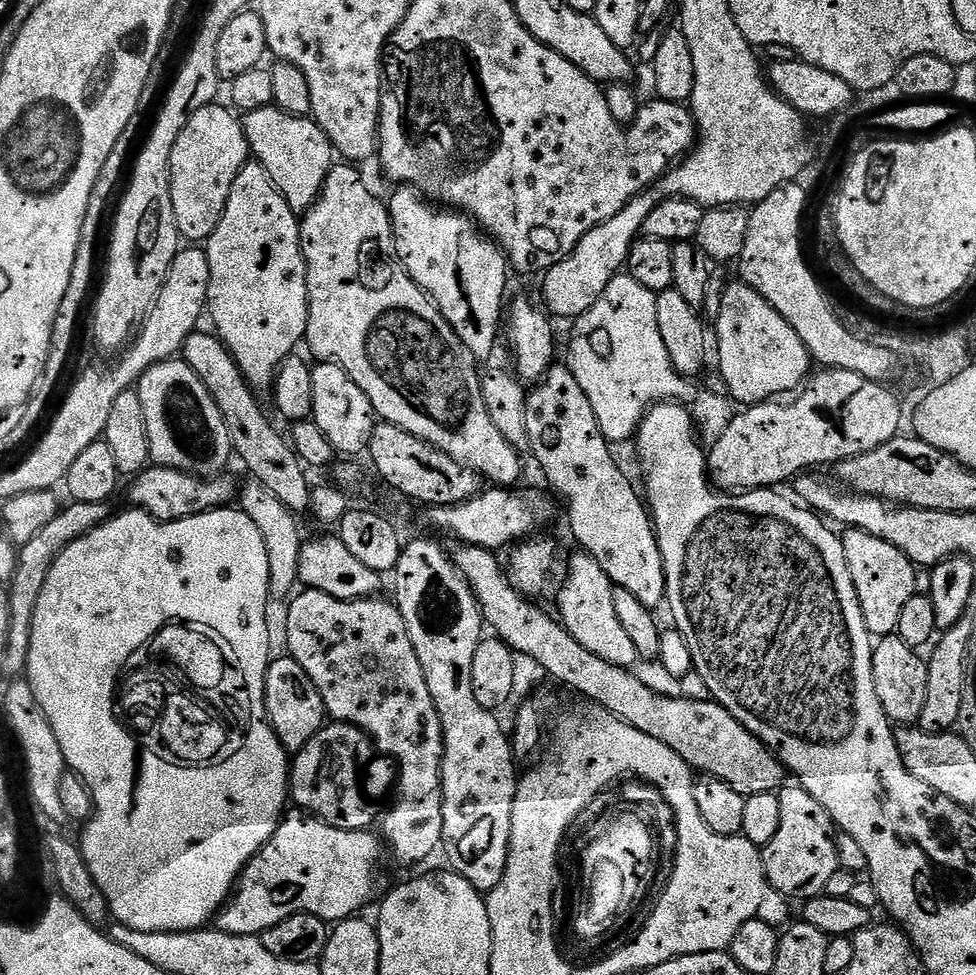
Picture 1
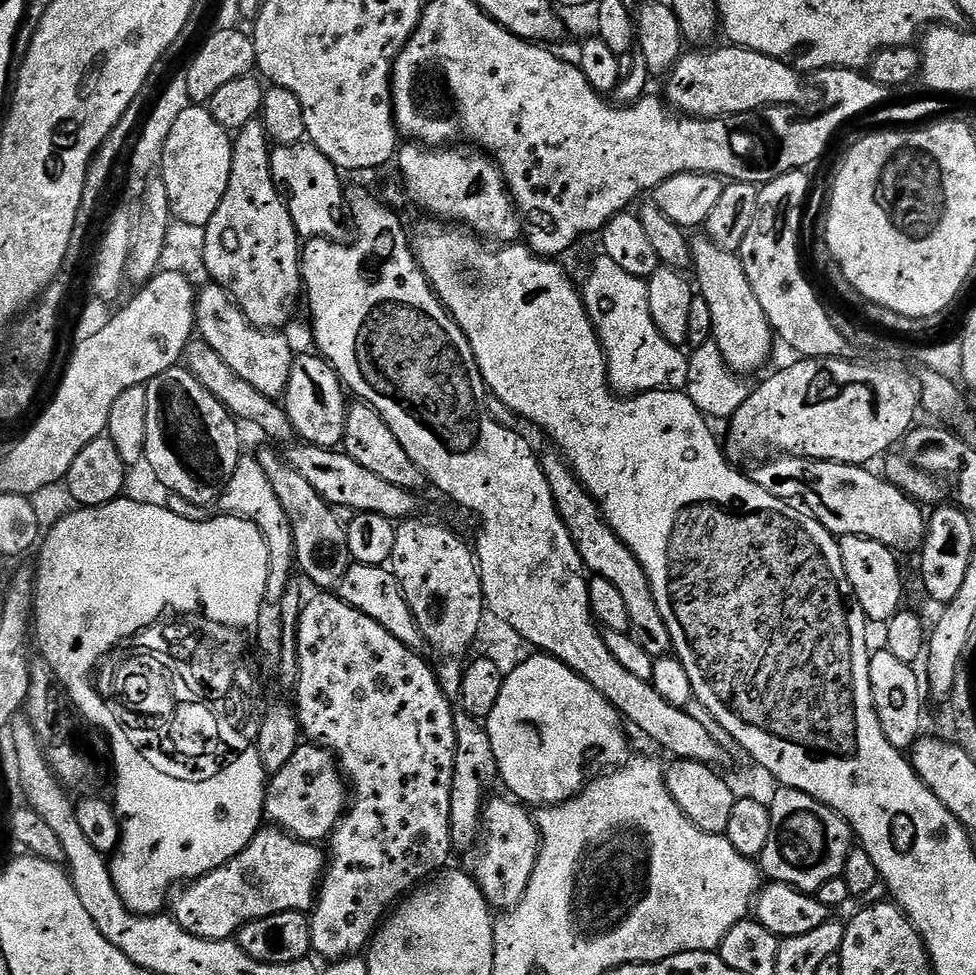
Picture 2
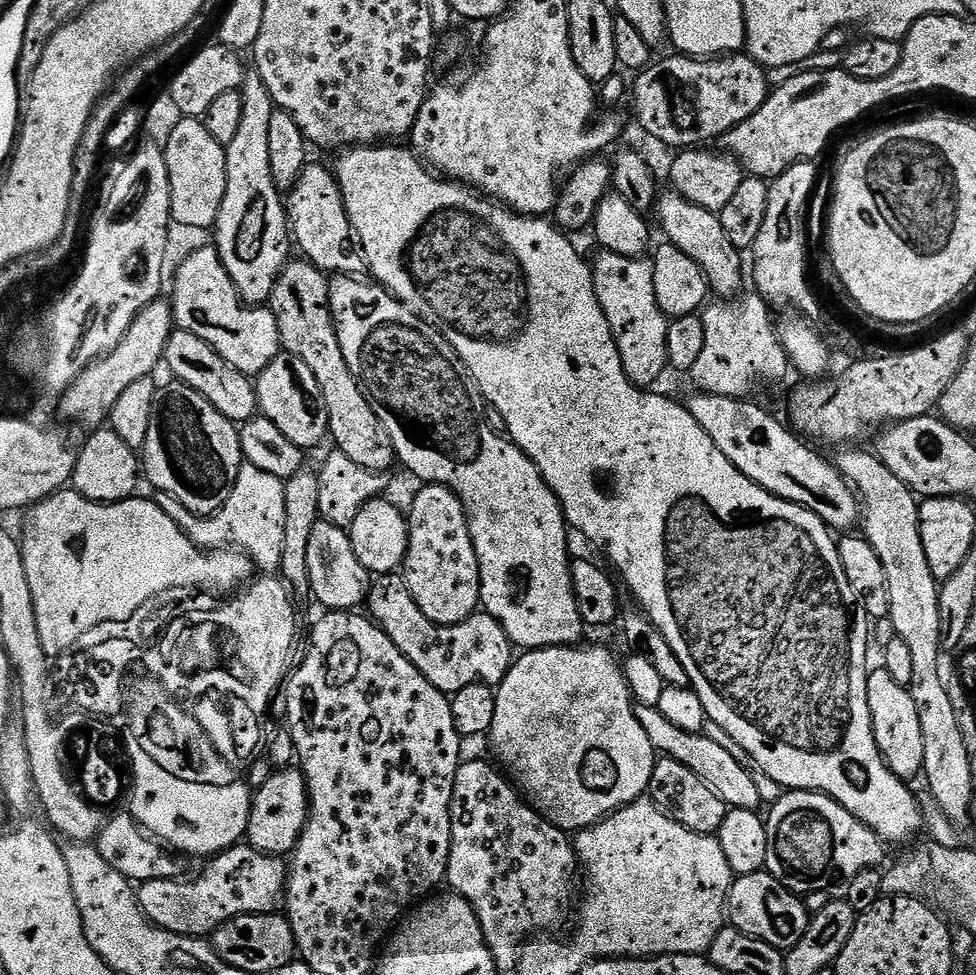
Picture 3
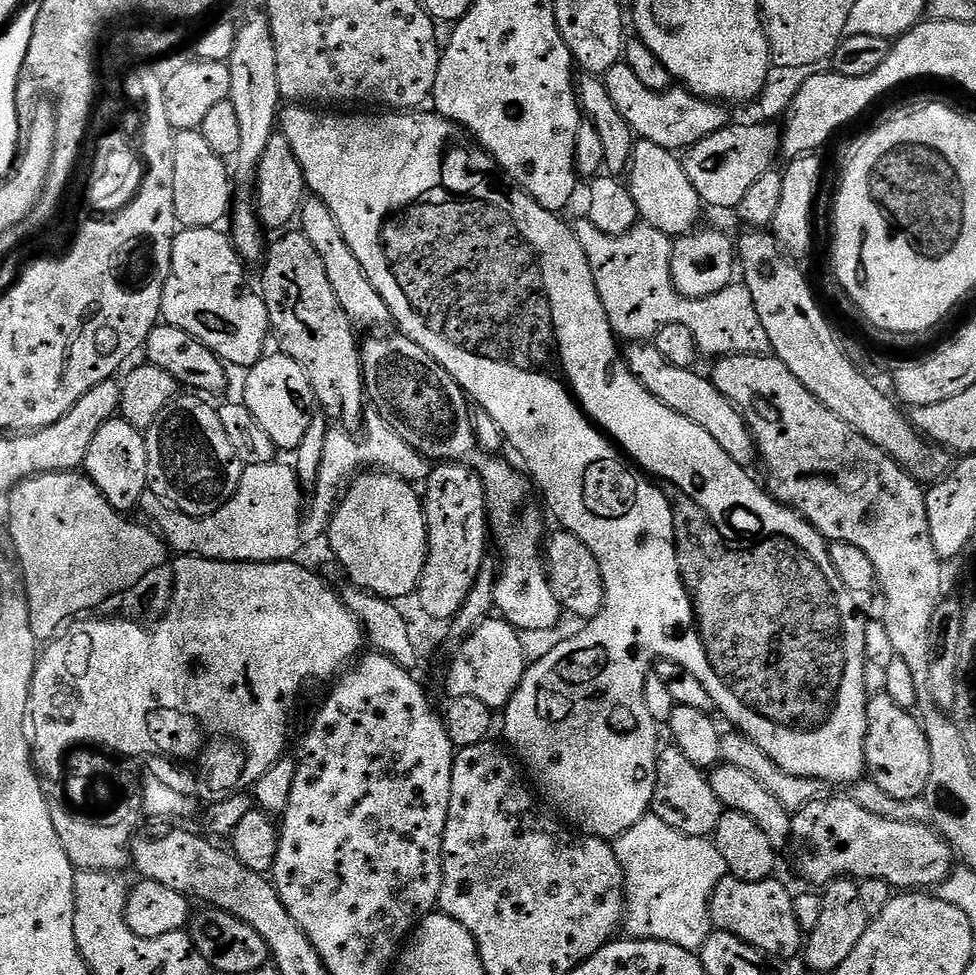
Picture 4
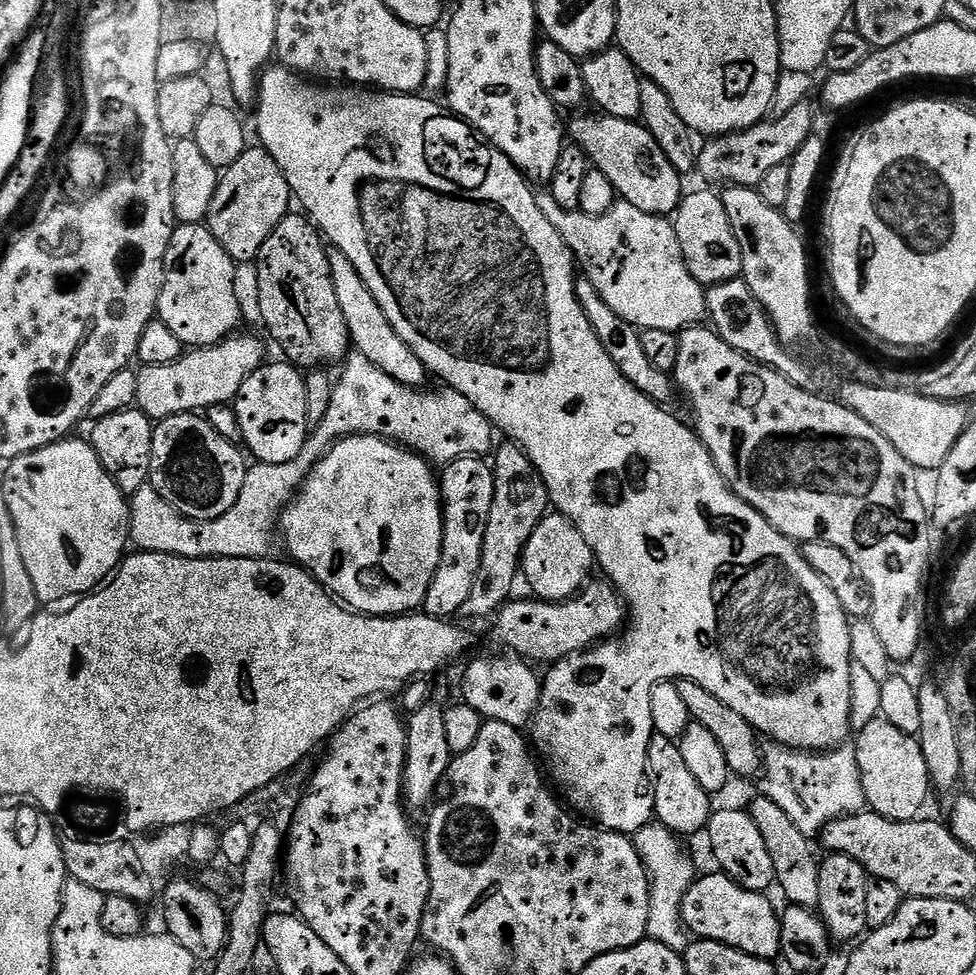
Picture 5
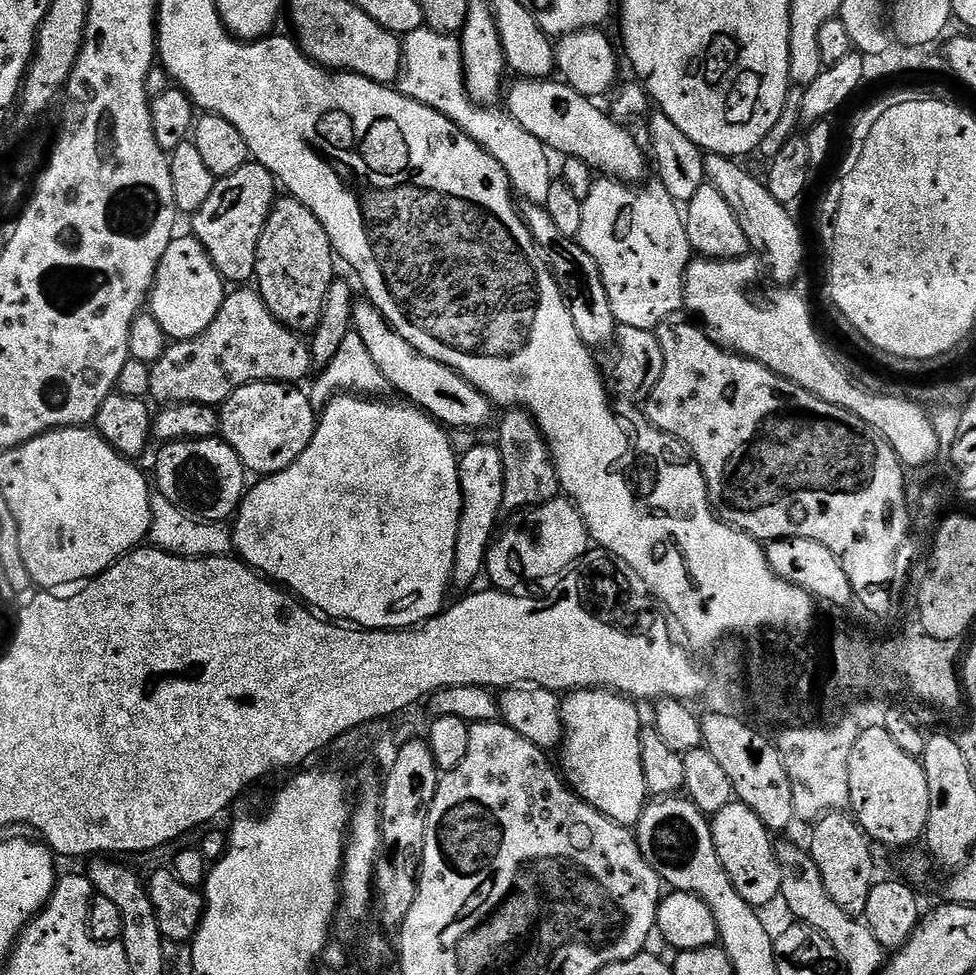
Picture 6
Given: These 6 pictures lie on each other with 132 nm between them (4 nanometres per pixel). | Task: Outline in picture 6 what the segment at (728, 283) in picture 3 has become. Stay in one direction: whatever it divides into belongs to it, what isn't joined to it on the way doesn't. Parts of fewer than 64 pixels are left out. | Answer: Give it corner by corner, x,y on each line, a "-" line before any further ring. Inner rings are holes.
520,78
515,82
517,84
513,88
511,85
506,92
506,111
520,123
522,130
541,140
545,148
553,153
561,152
561,157
586,162
601,177
620,180
624,184
639,185
645,179
643,176
650,172
649,153
642,144
640,149
639,142
628,133
625,125
613,120
605,109
603,112
596,105
599,103
578,94
578,90
556,78

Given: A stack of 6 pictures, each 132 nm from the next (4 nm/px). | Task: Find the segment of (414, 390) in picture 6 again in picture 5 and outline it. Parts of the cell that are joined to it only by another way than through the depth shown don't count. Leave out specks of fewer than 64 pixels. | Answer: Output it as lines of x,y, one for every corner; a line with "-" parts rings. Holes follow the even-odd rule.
334,247
328,248
328,261
330,262
330,278
334,282
334,294
338,298
342,318
346,318
351,347
357,352
366,354
366,358
370,358
374,366
386,370
390,378
402,382
408,388
419,389
423,385
420,383
426,378
429,379
428,369
418,358
418,354
414,354
414,350
410,350
410,346
402,342
394,326
390,326
386,314
382,314
382,306
378,306
374,294
370,294
370,286
366,286
366,282
362,282
362,274
354,270
354,262
350,262
350,258
342,254
342,250

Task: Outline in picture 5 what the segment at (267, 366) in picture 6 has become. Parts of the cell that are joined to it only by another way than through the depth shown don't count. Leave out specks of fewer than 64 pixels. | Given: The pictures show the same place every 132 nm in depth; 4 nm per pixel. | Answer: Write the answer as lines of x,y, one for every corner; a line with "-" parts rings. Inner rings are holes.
233,334
216,344
185,351
174,362
162,366
143,365
136,372
138,394
135,407
152,421
159,422
174,414
199,413
215,404
232,404
242,382
265,363
264,344
256,336

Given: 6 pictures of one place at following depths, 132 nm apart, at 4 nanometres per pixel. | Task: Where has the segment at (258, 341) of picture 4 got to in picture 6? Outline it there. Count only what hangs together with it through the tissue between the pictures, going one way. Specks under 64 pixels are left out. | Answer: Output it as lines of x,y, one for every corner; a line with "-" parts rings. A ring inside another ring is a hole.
191,234
177,235
166,246
166,254
158,262
156,282
152,285
150,297
150,311
152,317
162,326
162,330
168,335
169,341
189,340
214,318
218,318
218,310
222,310
222,302
226,295
226,282
218,274
214,262
210,262
208,252

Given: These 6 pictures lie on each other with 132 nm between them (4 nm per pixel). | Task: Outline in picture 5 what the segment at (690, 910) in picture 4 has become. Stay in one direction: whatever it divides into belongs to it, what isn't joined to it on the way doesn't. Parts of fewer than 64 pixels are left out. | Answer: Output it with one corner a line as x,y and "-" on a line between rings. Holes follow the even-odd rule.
659,822
650,823
641,832
635,833
634,843
652,882
652,909
647,939
657,940
673,948
675,952
683,953
690,943
690,936
680,919
680,907
682,898
694,879
692,860
680,845
683,844
681,837

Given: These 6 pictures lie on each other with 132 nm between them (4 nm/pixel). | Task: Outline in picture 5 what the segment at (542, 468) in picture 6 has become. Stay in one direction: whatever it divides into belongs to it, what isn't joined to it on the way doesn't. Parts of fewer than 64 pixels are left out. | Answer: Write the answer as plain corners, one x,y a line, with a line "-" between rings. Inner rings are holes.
504,442
504,445
497,447
494,452
494,457
491,461
492,473
494,474
494,502
490,506
490,518
486,518
486,538
482,538
482,562
478,562
478,575
474,577
474,587
470,589
470,598
466,598
466,606
463,610
463,615
465,617
469,616
472,620
484,620
489,616
489,618
495,617
499,613
500,609
504,607
505,604
509,603
510,597
513,595
512,587
515,586
516,580
518,584
518,577
522,572
522,557
524,555
524,547
526,542
530,542
530,534
534,534
536,527
540,525
540,521
544,519
545,516
549,515
550,505
548,503
548,491
546,490
546,482
542,482
542,474
538,474
538,470
534,466
534,462
530,462
530,458
525,454
517,444
511,442

